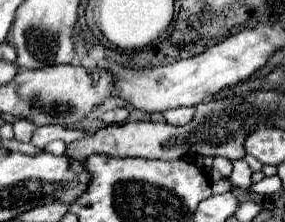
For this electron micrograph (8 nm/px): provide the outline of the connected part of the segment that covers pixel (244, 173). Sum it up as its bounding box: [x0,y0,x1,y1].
[230,160,252,190]

